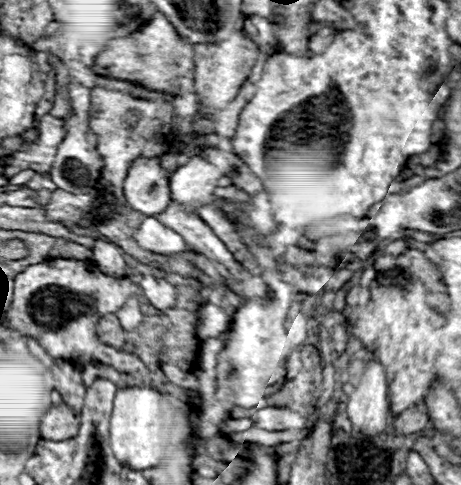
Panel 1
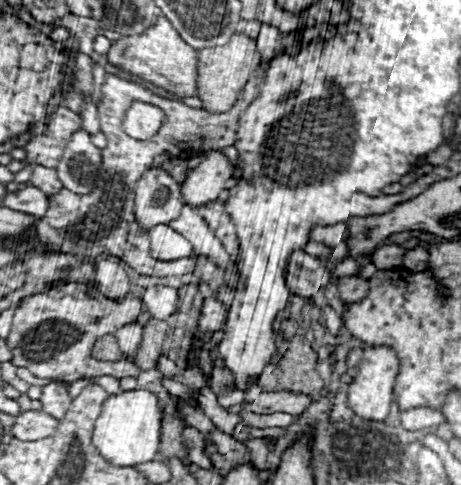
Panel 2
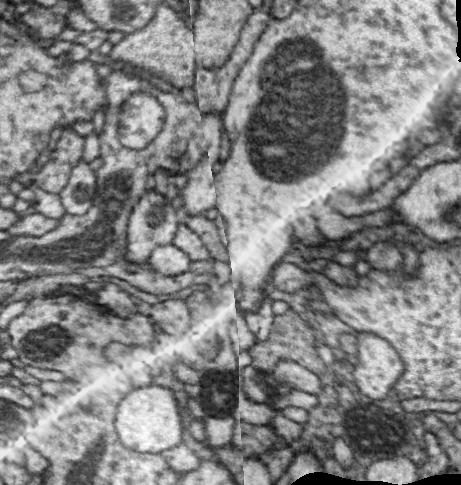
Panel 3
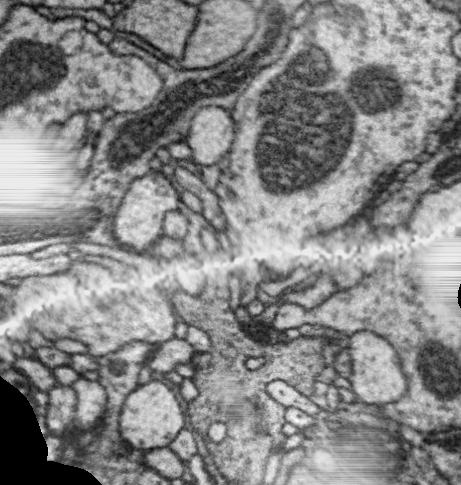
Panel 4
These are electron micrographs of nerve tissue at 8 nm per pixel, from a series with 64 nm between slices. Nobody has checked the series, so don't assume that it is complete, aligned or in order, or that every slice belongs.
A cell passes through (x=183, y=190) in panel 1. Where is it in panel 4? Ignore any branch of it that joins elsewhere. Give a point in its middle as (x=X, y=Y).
(x=211, y=136)

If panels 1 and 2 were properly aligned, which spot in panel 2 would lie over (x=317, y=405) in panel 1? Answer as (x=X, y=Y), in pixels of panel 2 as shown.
(x=310, y=393)

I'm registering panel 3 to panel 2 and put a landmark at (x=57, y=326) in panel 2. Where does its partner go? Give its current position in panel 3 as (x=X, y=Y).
(x=55, y=329)

